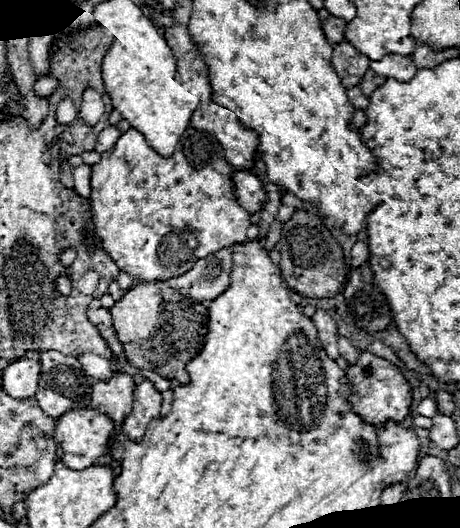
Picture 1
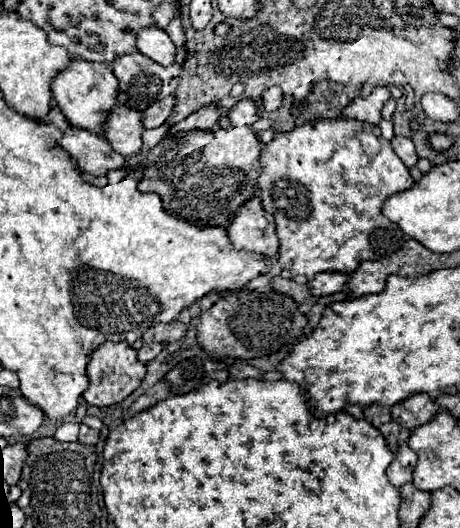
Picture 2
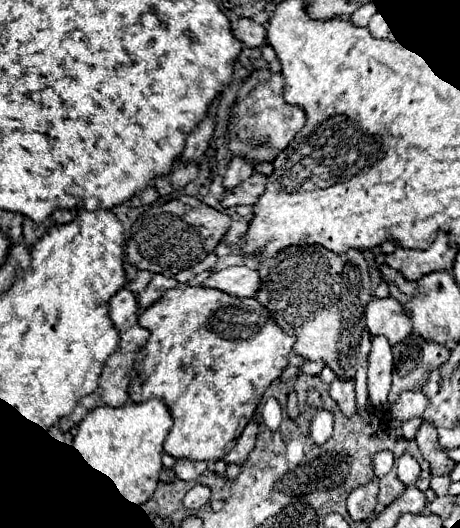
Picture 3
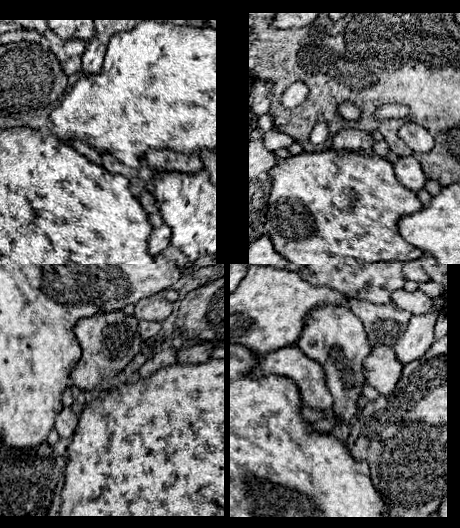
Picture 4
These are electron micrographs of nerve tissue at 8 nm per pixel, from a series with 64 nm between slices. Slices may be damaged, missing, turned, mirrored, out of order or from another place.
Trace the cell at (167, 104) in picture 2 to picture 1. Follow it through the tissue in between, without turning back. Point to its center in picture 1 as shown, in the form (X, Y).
(99, 368)

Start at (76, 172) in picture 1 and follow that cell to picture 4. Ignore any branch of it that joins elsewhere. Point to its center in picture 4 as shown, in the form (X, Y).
(351, 140)

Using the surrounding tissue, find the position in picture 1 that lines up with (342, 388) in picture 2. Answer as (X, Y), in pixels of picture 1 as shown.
(333, 137)

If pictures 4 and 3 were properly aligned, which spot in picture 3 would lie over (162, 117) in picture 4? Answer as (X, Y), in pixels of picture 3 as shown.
(30, 318)

